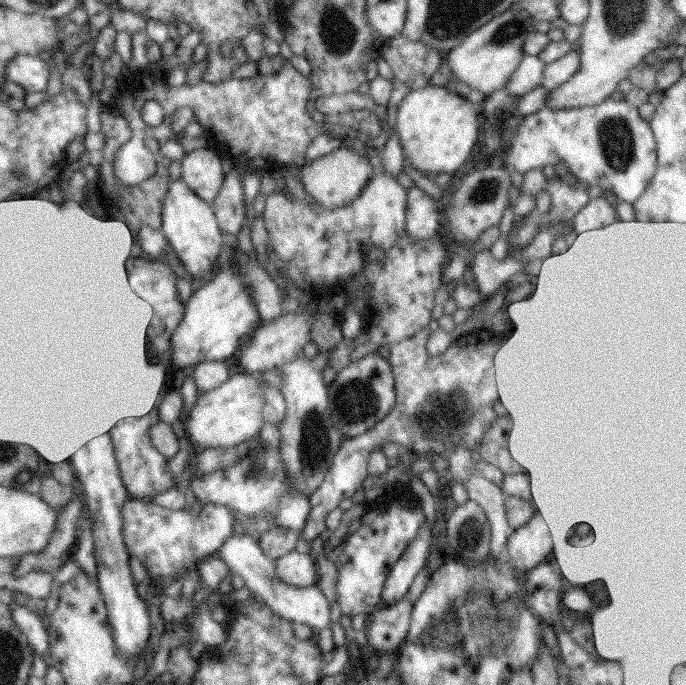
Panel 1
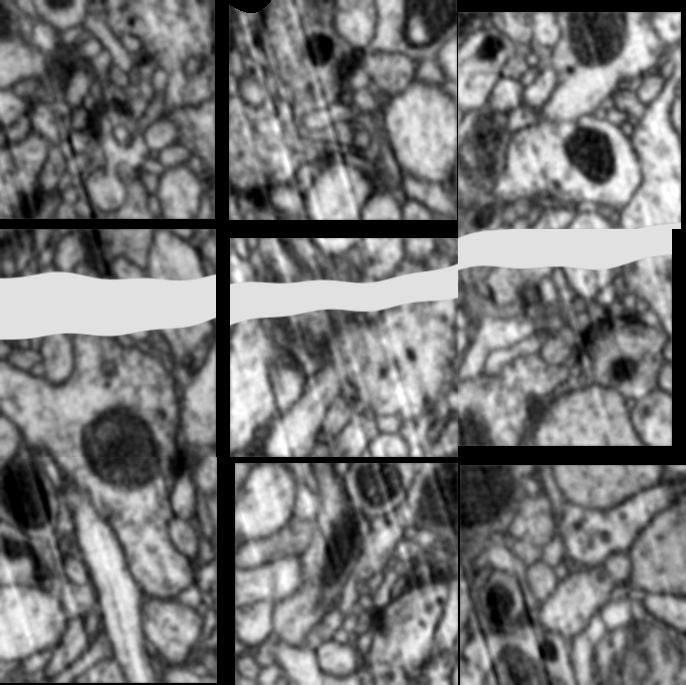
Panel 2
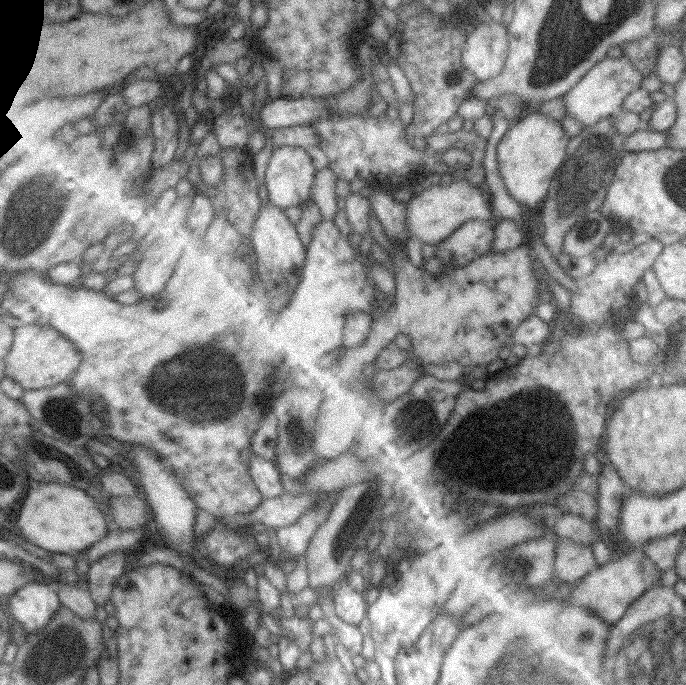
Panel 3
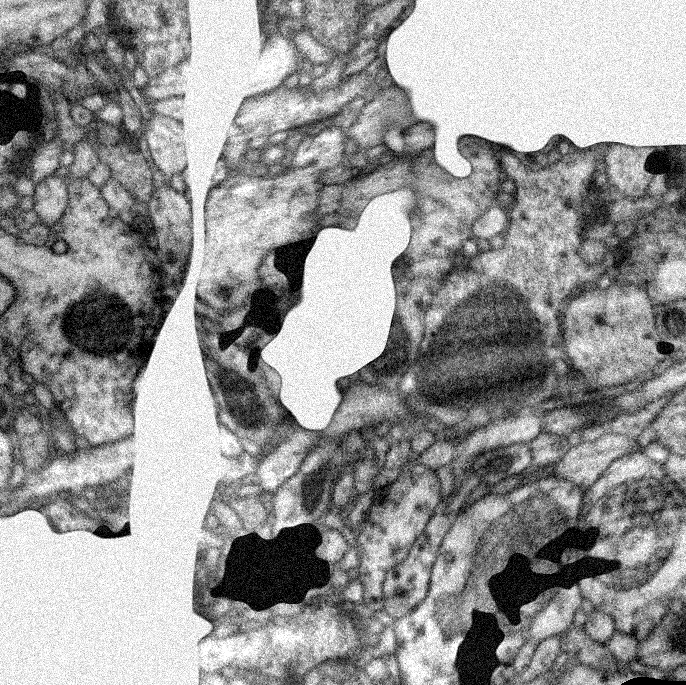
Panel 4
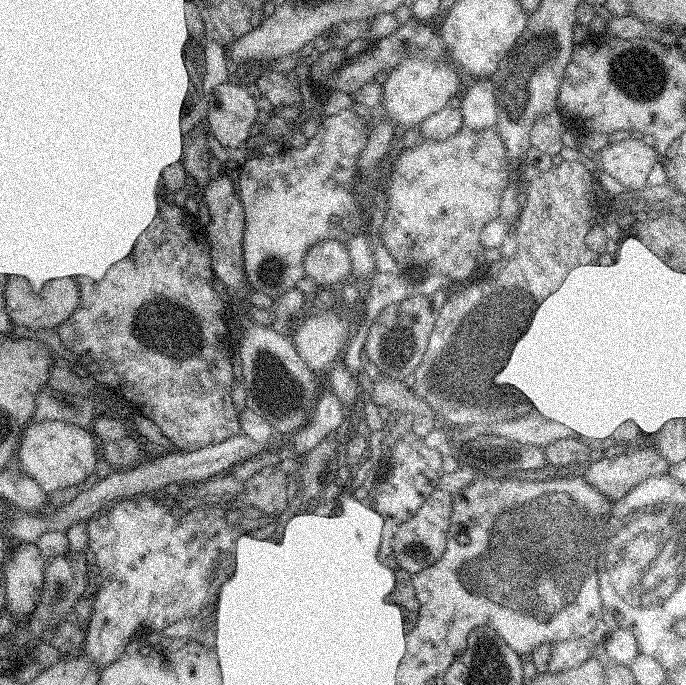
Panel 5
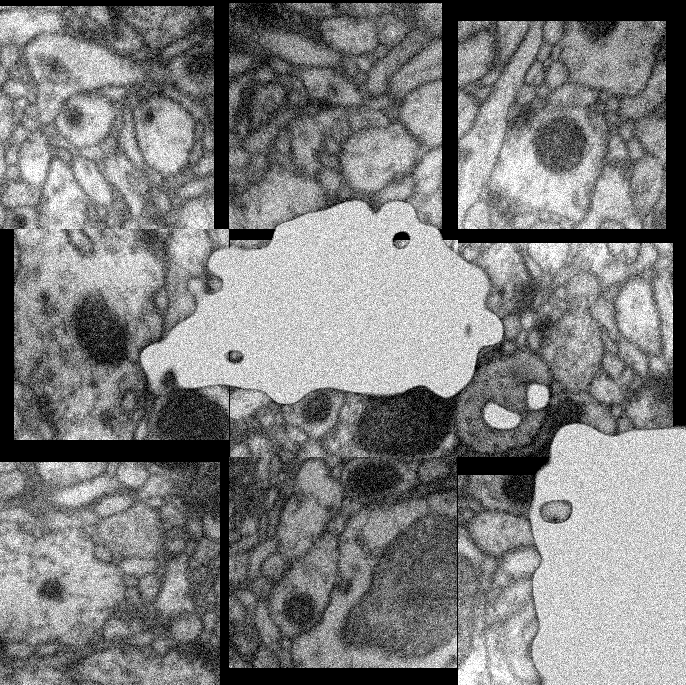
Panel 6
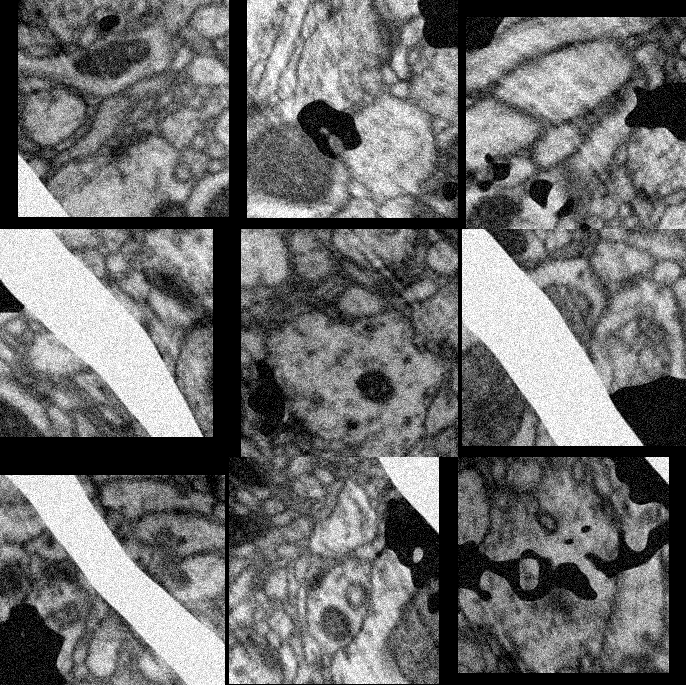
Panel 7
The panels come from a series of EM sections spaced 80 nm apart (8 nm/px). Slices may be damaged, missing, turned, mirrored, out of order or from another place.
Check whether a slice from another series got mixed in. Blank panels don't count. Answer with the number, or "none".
none

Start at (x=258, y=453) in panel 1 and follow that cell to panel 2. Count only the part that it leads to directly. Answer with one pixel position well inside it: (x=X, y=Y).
(x=274, y=582)

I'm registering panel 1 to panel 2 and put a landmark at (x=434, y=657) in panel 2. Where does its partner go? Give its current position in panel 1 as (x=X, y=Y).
(x=396, y=583)

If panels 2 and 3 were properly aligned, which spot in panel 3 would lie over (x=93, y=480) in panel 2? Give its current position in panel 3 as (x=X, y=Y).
(x=149, y=406)

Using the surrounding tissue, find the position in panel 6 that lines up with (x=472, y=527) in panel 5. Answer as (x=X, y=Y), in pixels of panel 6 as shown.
(x=358, y=570)

